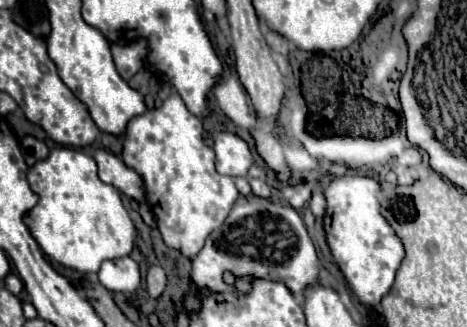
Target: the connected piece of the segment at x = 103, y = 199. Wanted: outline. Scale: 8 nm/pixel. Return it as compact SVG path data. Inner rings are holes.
M58 146L28 170L28 184L38 194L38 204L28 214L28 226L48 258L66 268L94 274L104 260L132 252L136 228L118 190L98 178L98 166L92 156Z

